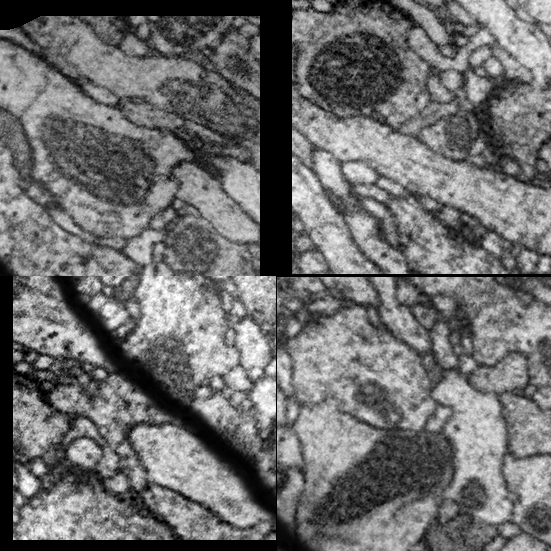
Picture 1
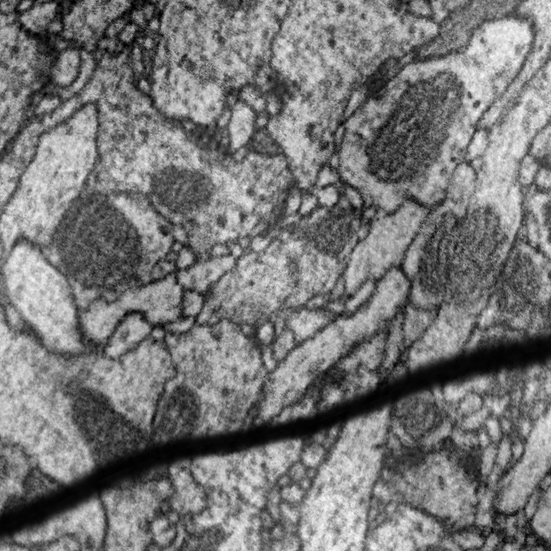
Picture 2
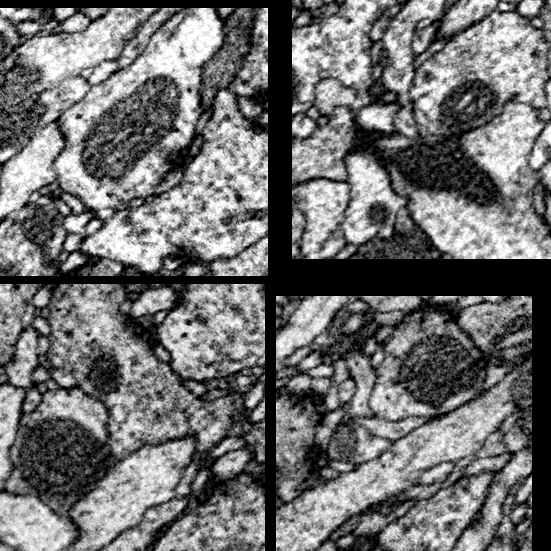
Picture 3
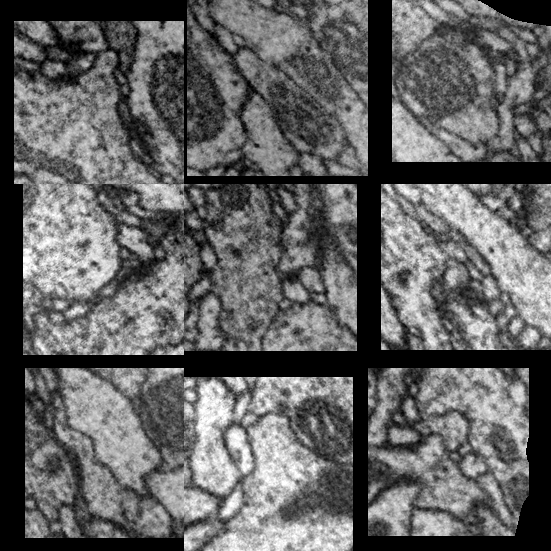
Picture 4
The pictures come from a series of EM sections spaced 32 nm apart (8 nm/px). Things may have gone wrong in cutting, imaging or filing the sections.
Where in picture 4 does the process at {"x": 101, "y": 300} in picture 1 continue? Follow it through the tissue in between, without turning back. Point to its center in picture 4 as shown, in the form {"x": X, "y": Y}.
{"x": 130, "y": 238}

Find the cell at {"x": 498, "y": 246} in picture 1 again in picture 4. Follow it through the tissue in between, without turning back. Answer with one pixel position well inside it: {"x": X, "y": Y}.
{"x": 491, "y": 291}

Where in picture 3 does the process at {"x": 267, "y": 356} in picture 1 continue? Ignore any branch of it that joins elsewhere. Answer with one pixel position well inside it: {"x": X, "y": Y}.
{"x": 18, "y": 371}

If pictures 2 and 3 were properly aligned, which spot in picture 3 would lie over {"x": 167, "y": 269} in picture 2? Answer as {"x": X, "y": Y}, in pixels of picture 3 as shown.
{"x": 30, "y": 394}

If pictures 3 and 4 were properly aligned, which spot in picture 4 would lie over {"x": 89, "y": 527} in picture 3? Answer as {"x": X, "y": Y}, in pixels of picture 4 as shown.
{"x": 142, "y": 473}

